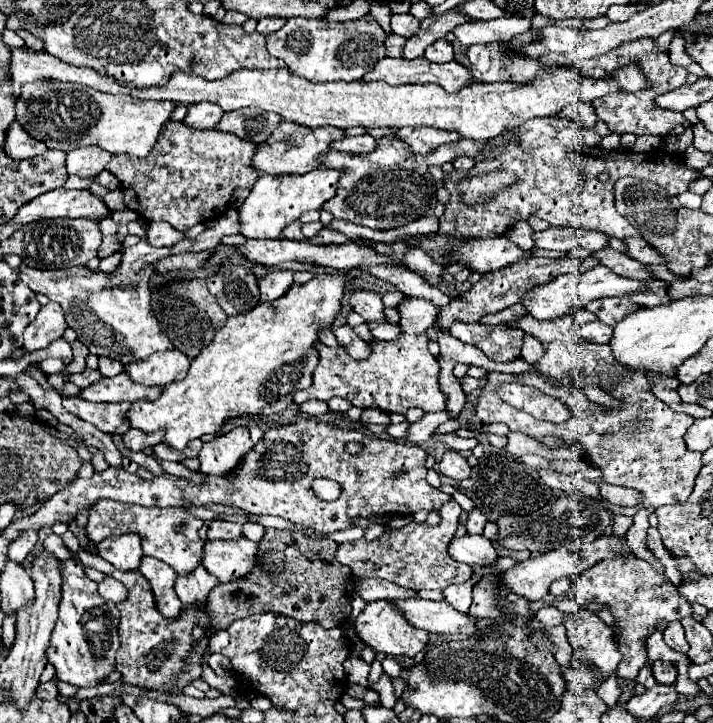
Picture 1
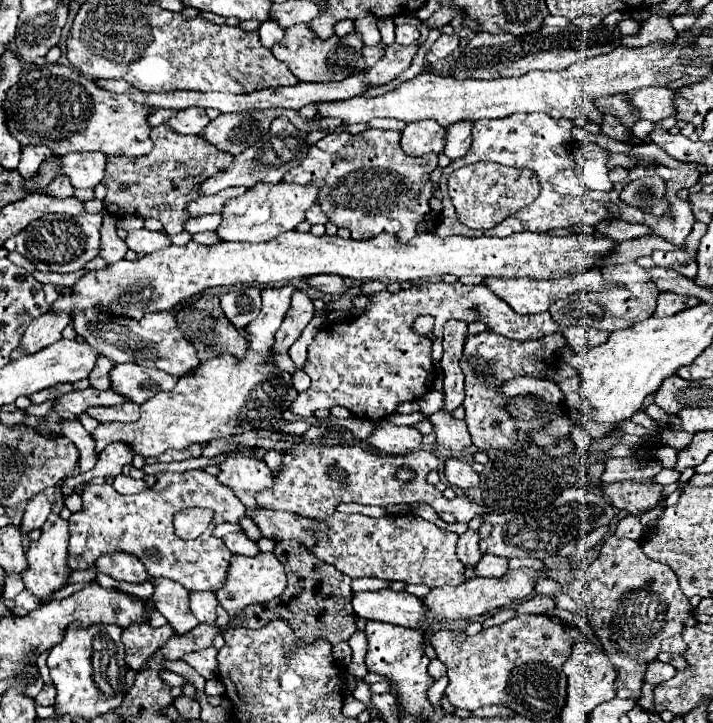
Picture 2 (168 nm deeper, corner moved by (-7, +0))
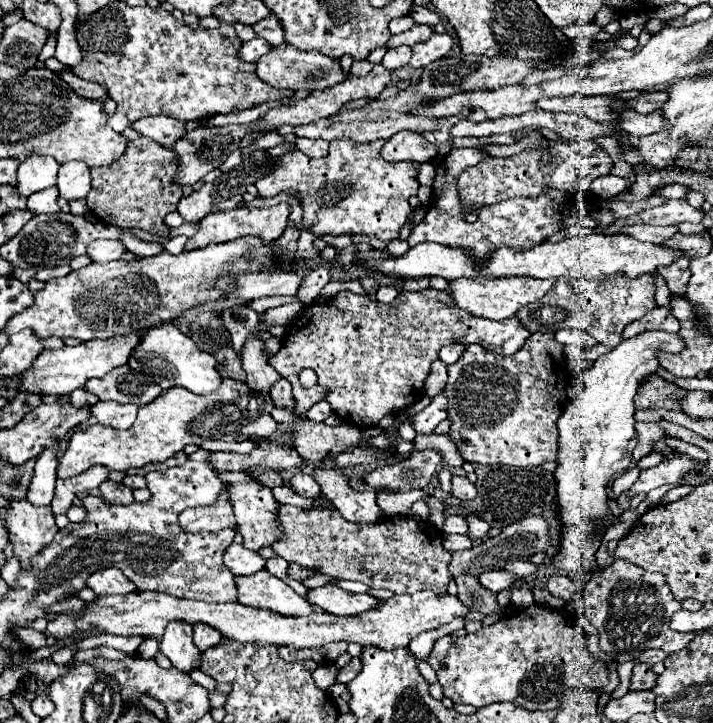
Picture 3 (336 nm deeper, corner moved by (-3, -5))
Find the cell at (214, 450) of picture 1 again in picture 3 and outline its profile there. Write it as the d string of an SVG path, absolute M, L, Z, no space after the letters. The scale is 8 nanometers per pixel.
M247 481L247 483L233 483L229 491L231 491L229 497L235 509L235 517L237 517L237 529L243 535L243 545L247 549L259 551L261 547L271 547L275 541L279 541L279 537L283 537L283 529L279 529L279 519L277 519L279 503L275 501L269 487L257 481Z

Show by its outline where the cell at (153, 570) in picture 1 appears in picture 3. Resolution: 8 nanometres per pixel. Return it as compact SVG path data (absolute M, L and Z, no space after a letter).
M181 621L167 625L167 631L161 639L161 653L167 655L175 669L181 673L191 673L201 665L201 651L193 643L193 627Z

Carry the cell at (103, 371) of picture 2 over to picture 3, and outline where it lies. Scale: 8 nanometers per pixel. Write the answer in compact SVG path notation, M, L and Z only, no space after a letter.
M77 389L71 393L71 405L75 407L93 407L97 403L97 397L91 393L83 393L83 389Z

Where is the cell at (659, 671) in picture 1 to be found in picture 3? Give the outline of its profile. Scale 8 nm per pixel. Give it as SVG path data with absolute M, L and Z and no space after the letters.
M639 663L633 669L633 677L631 677L631 691L645 691L645 689L653 689L657 681L657 675L651 671L651 667L647 663Z

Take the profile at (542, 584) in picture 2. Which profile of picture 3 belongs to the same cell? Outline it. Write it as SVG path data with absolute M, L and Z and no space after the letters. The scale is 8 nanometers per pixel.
M503 569L485 571L485 573L479 575L479 583L481 583L485 589L493 591L493 593L503 591L503 589L507 589L509 585L513 585L513 583L517 583L517 581L519 581L519 579L517 579L513 573L503 571Z

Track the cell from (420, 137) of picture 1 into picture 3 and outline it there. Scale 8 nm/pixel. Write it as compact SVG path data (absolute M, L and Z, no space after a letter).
M399 131L391 139L387 139L381 149L381 157L389 163L395 161L425 163L433 161L435 155L437 155L435 147L421 133L411 133L411 131Z

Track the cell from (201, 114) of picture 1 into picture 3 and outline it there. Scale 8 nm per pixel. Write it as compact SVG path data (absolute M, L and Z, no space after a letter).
M167 115L137 119L131 123L131 129L135 129L137 133L141 133L145 137L151 137L153 141L157 141L163 147L173 147L175 141L185 135L185 123L175 121Z

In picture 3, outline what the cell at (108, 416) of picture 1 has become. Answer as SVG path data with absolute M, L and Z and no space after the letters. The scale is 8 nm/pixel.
M97 403L91 409L91 415L107 427L129 429L137 415L137 405L121 405L121 403Z

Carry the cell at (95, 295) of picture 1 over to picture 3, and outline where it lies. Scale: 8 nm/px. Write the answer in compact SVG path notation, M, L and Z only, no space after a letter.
M167 323L157 329L147 329L141 343L135 347L129 367L149 375L163 389L185 387L193 393L211 393L221 385L221 375L217 373L217 361L211 353L199 349L187 335L183 335L175 325Z

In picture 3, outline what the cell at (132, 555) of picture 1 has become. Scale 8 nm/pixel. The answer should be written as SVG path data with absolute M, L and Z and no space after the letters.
M115 567L93 573L87 579L87 587L91 587L97 595L127 595L135 591L135 585Z

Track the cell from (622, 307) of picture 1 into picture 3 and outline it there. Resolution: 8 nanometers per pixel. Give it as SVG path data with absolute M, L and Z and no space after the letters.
M643 275L637 279L615 277L607 281L587 281L587 279L569 279L559 277L551 293L545 293L539 301L525 305L515 313L521 325L527 325L531 333L555 333L557 329L575 327L587 331L597 343L613 349L621 343L621 331L625 325L637 321L647 311L655 309L655 277Z

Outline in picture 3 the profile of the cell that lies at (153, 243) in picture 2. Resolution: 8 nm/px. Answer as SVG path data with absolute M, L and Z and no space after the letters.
M97 239L97 241L91 241L91 245L87 247L87 257L95 263L109 263L109 261L121 259L125 251L127 249L119 241Z

